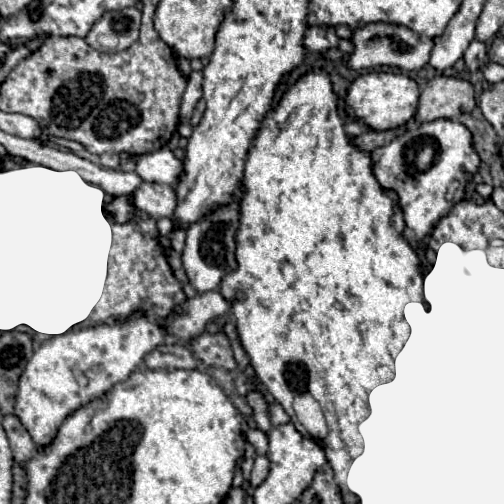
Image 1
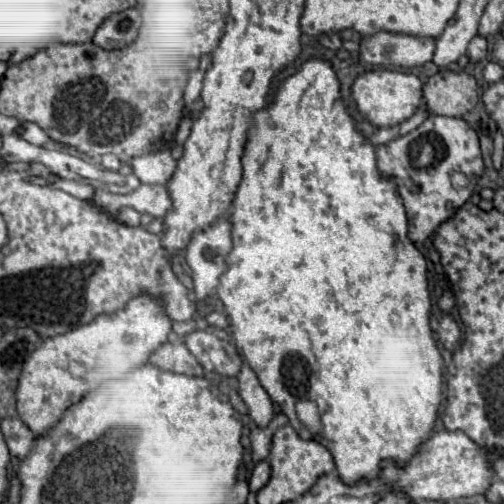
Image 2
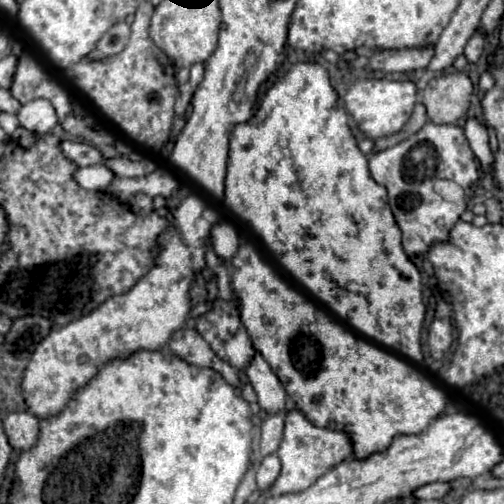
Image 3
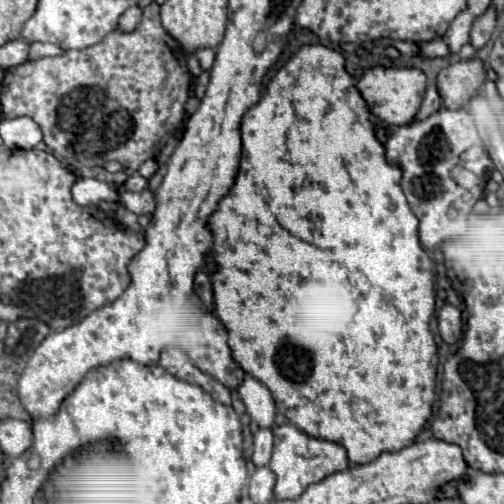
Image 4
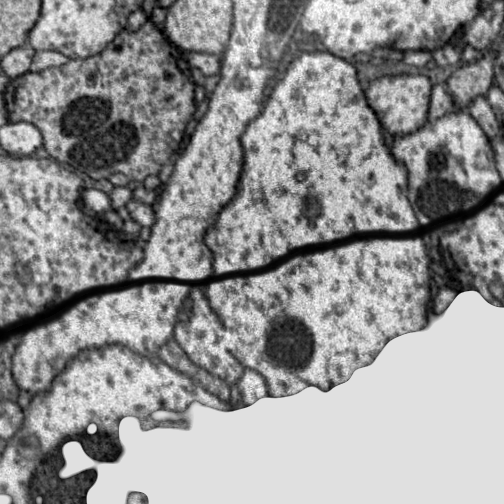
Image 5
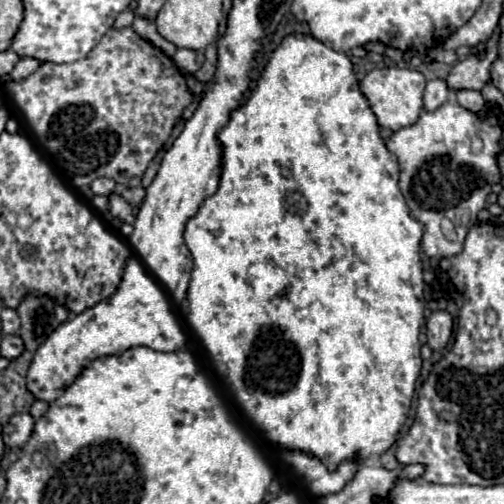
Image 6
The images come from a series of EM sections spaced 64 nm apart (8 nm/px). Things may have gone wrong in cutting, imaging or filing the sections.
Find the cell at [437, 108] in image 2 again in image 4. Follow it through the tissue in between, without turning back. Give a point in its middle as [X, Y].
[458, 83]

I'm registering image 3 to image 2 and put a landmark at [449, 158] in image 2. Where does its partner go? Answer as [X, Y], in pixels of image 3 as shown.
[439, 171]

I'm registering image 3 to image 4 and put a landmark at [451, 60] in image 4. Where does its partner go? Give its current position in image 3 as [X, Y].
[445, 68]

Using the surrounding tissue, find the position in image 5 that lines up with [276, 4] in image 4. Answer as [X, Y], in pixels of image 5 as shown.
[280, 15]

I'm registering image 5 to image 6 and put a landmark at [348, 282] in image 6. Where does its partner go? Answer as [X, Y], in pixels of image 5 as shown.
[354, 258]

